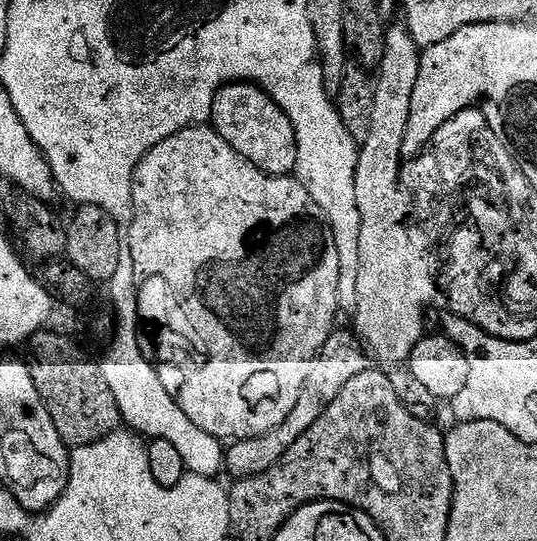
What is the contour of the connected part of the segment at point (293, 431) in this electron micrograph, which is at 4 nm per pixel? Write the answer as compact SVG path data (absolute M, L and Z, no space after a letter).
M336 329L327 338L325 345L319 351L319 356L309 365L309 377L305 377L305 385L301 385L301 397L297 397L297 405L293 409L293 413L289 413L289 417L285 421L281 421L281 425L269 429L269 433L264 435L236 439L226 448L225 471L226 474L232 475L232 480L257 477L257 473L265 473L265 469L273 469L273 465L277 465L281 461L281 457L285 457L285 453L289 453L289 449L293 449L293 444L300 437L305 437L305 433L309 433L309 429L313 429L313 425L317 425L317 417L321 417L321 413L325 413L325 409L329 409L329 405L337 397L337 393L341 393L341 389L345 385L349 385L349 381L353 381L353 377L357 377L357 373L365 373L369 370L369 363L367 363L369 356L363 344L350 330L347 331Z

